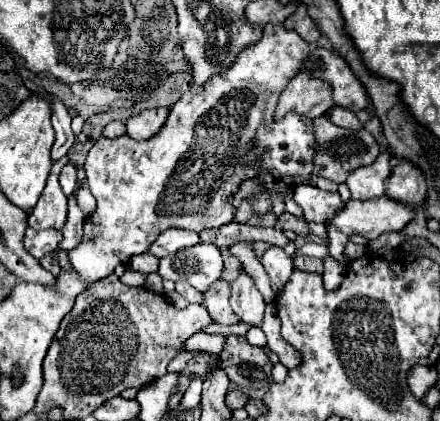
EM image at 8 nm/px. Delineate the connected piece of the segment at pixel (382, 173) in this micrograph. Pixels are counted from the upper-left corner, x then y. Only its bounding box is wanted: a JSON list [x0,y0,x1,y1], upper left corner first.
[347,150,391,200]

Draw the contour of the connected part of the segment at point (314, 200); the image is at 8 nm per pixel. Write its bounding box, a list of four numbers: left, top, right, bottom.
[295,184,343,224]

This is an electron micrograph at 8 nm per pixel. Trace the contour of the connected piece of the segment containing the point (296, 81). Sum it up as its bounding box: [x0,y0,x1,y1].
[275,74,333,120]

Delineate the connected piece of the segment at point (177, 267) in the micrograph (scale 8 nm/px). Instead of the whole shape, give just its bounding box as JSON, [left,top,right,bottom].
[159,242,223,292]

